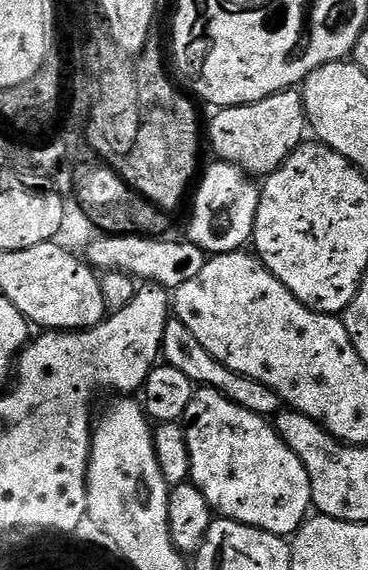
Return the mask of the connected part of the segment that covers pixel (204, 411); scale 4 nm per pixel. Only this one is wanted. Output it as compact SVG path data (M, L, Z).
M200 386L185 409L181 426L189 445L190 482L199 488L200 496L212 512L284 537L294 536L303 526L313 507L309 473L305 473L305 465L301 465L297 453L285 445L283 438L264 416L241 409L241 405L229 401L212 387Z

